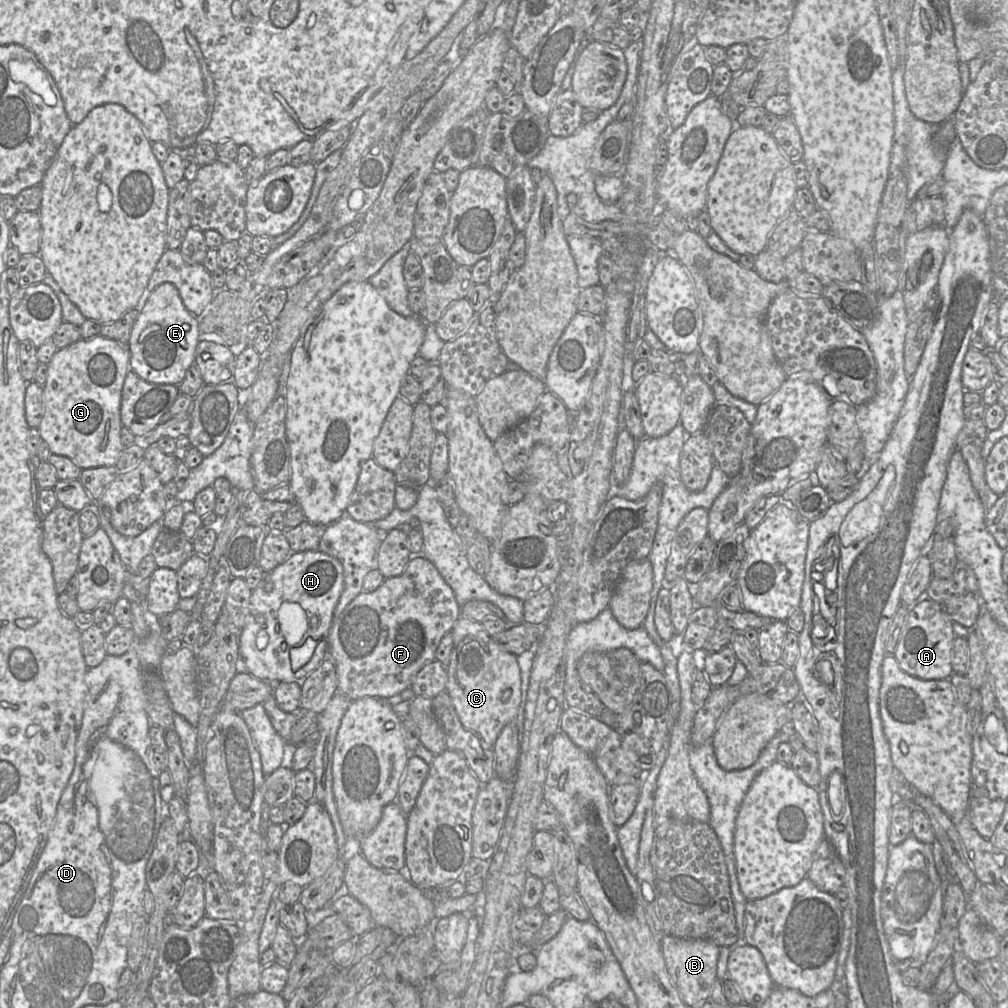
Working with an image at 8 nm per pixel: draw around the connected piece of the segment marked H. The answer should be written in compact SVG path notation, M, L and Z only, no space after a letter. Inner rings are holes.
M319 550L292 552L282 563L265 573L252 590L247 622L239 634L239 651L244 669L260 680L270 683L304 680L327 657L327 638L334 619L334 609L344 586L341 562ZM285 601L298 603L307 614L308 629L302 639L292 647L286 643L279 627L278 610Z

